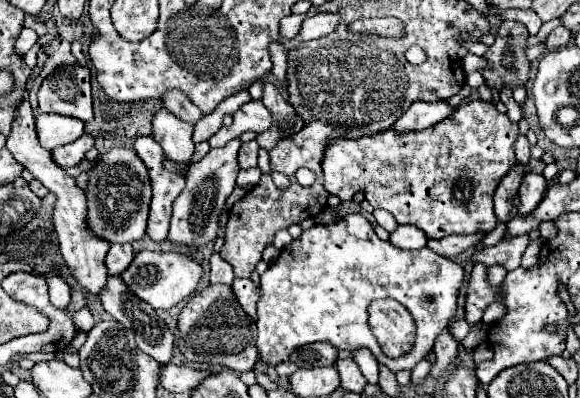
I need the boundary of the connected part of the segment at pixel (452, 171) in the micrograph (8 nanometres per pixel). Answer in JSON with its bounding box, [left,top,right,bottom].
[322,99,518,239]

